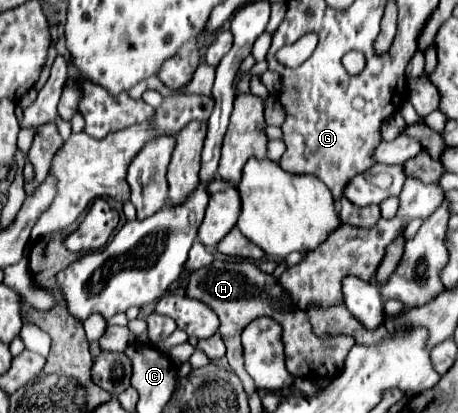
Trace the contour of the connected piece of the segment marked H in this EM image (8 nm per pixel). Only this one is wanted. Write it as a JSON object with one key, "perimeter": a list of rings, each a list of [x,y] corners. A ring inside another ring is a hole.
{"perimeter":[[[215,259],[209,267],[201,267],[189,275],[187,283],[187,297],[199,299],[207,303],[221,319],[219,333],[227,345],[227,359],[231,369],[239,375],[248,396],[253,391],[253,380],[243,365],[243,347],[241,347],[241,331],[245,325],[249,325],[257,317],[271,317],[275,319],[283,333],[281,341],[285,345],[285,367],[291,375],[301,375],[305,379],[329,379],[335,377],[343,369],[343,361],[349,353],[349,349],[355,345],[355,341],[347,335],[337,335],[329,339],[319,339],[311,331],[311,323],[307,317],[307,311],[295,309],[289,303],[289,297],[273,279],[273,275],[263,275],[253,263],[233,263],[233,261],[221,261]]]}

